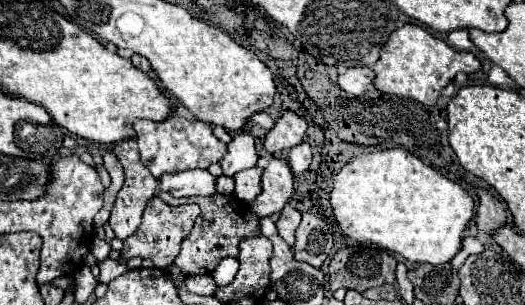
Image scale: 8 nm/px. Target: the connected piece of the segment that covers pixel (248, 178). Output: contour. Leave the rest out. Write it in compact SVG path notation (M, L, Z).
M252 167L246 171L240 171L234 175L234 183L236 183L236 197L250 203L258 193L260 193L260 175L262 169L260 167Z

